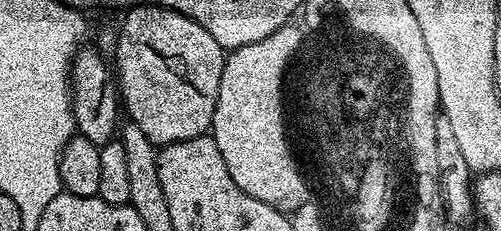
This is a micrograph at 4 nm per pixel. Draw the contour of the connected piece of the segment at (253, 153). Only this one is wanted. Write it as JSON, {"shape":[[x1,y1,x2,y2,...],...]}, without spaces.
{"shape":[[295,23,282,25,273,35,257,39,245,47,237,47,226,54,221,71,221,87,217,91,217,107,213,111,210,136,215,138,217,151,233,175,233,183,253,199,269,203,277,211,291,215,309,199,295,177,298,169,291,169,296,158,283,149,283,133,279,133,279,69,291,57,295,41,304,30]]}

